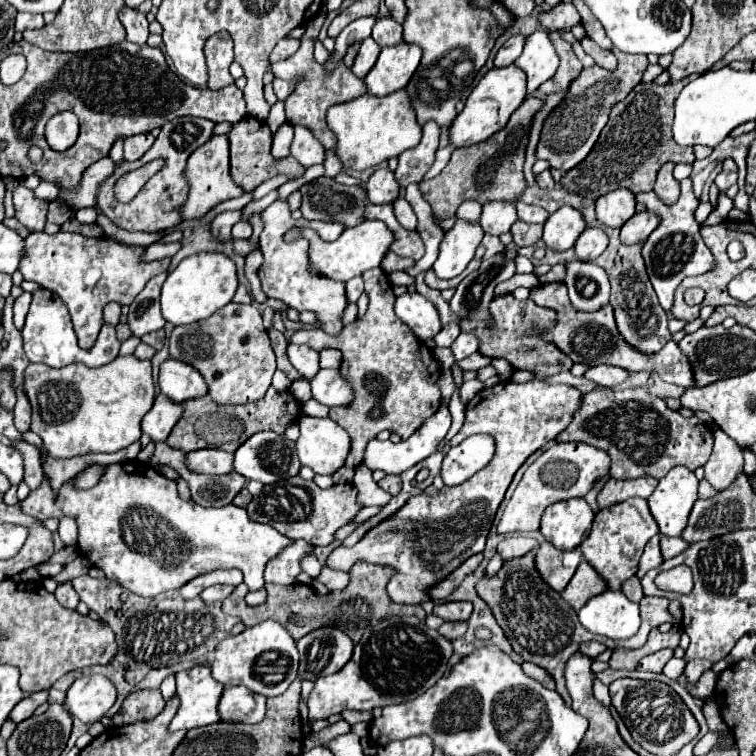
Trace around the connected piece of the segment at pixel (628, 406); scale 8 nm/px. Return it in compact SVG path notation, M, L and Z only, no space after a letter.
M595 389L581 395L579 409L555 441L587 443L607 451L613 463L613 477L617 479L637 479L643 475L661 479L677 465L691 471L703 467L711 455L713 433L697 417L681 417L677 411L671 411L649 389Z

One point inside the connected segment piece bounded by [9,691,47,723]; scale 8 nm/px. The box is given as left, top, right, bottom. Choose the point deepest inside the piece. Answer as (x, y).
(25, 707)

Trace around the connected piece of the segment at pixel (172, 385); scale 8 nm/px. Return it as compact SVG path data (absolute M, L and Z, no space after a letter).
M167 359L165 363L161 363L159 387L163 395L179 403L207 393L207 383L203 381L203 375L195 367L177 359Z

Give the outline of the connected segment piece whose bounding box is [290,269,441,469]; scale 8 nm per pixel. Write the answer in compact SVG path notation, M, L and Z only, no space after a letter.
M369 269L363 273L363 281L365 291L369 293L369 309L361 319L345 325L345 333L333 337L321 329L301 330L290 340L292 344L306 344L316 351L327 347L343 351L341 375L351 383L355 401L349 409L331 409L329 417L351 435L351 453L345 461L345 465L351 469L363 461L367 441L379 431L389 429L401 439L407 439L441 405L441 389L437 385L441 377L439 361L435 359L433 351L395 315L395 295L387 275L383 269Z

